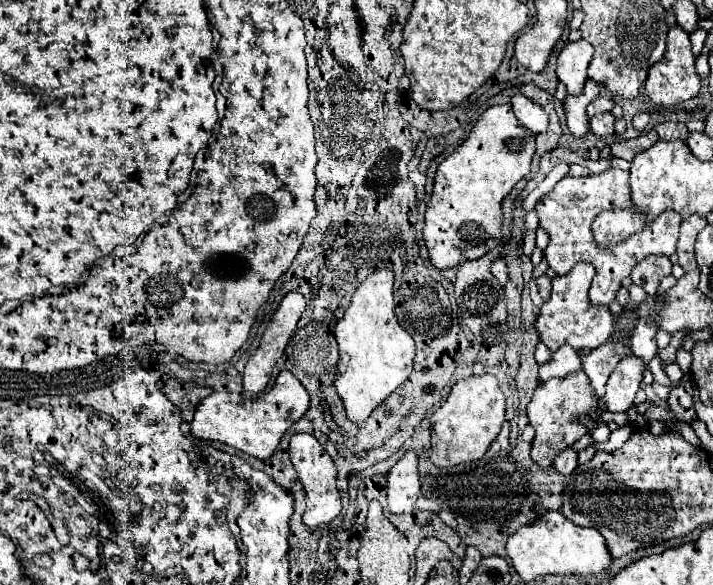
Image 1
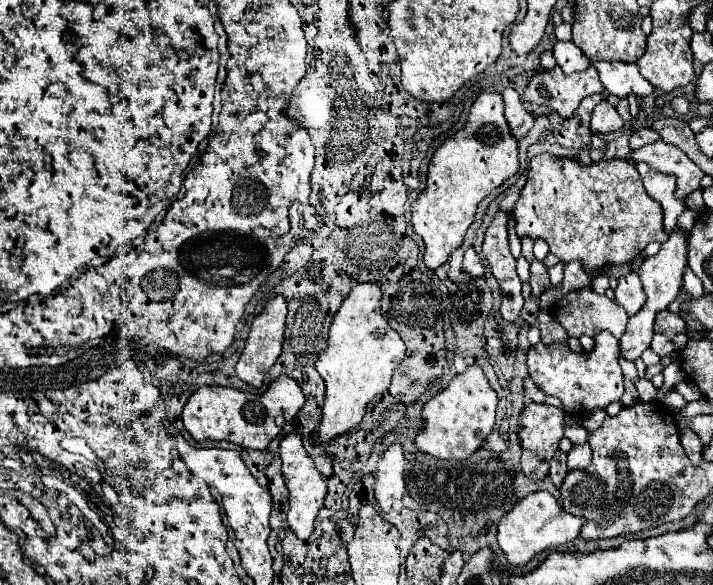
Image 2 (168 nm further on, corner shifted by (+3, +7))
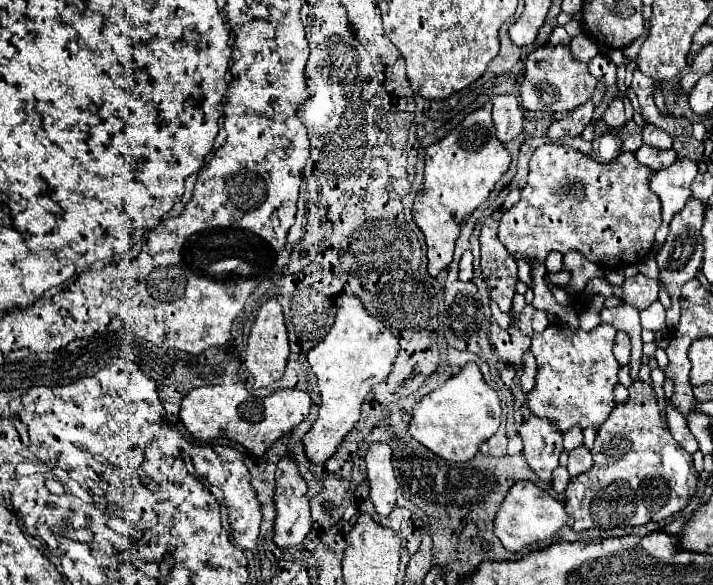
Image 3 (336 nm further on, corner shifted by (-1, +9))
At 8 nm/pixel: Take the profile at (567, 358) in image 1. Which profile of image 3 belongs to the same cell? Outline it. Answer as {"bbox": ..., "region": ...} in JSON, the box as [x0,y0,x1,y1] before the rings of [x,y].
{"bbox":[527,322,619,432],"region":[[[561,322],[547,326],[543,334],[533,334],[531,352],[537,360],[535,390],[527,396],[531,414],[555,420],[561,432],[589,424],[603,424],[615,408],[613,388],[619,384],[619,362],[613,358],[613,342],[617,330],[609,324],[599,324],[591,332],[571,330]]]}

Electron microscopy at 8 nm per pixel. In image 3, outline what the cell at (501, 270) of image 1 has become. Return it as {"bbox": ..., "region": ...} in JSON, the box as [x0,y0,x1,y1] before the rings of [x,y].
{"bbox":[459,250,475,282],"region":[[[465,250],[461,260],[459,260],[459,280],[469,282],[469,280],[473,280],[473,276],[475,276],[475,272],[473,272],[473,254],[471,254],[471,250]]]}

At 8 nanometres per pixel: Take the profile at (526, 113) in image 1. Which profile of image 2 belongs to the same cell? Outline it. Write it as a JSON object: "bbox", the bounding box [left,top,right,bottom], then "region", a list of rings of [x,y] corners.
{"bbox":[501,88,533,140],"region":[[[507,88],[501,92],[503,96],[503,104],[505,104],[505,120],[509,124],[509,130],[511,130],[511,136],[515,140],[521,140],[531,128],[533,128],[533,116],[523,108],[523,100],[521,96],[513,90],[513,88]]]}

